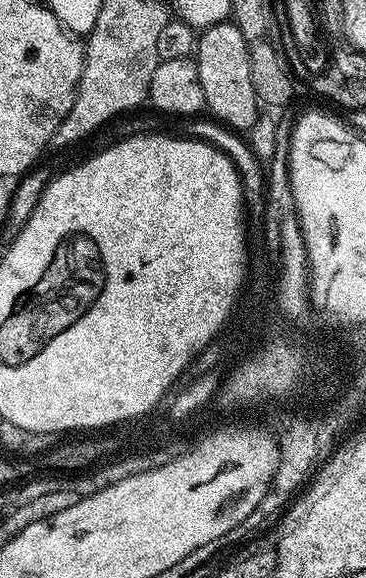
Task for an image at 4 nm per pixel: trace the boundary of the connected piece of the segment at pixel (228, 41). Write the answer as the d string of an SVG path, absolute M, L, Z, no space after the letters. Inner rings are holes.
M232 20L220 21L210 29L200 30L197 38L195 60L199 71L199 83L203 83L205 109L213 112L212 115L221 125L233 131L248 131L257 122L259 102L255 95L255 87L251 87L251 59L249 58L250 42L245 41L237 24Z

